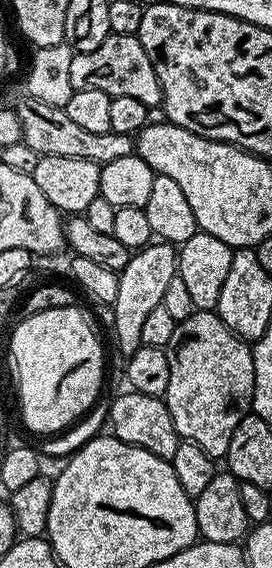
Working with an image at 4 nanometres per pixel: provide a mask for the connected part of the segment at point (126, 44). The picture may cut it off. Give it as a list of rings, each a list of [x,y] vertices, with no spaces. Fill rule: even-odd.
[[[114,35],[106,37],[98,49],[90,49],[90,53],[75,53],[70,61],[70,85],[73,91],[78,89],[102,89],[102,93],[112,97],[134,97],[142,101],[149,109],[161,106],[164,94],[158,81],[158,73],[154,73],[154,65],[142,49],[137,35]]]

